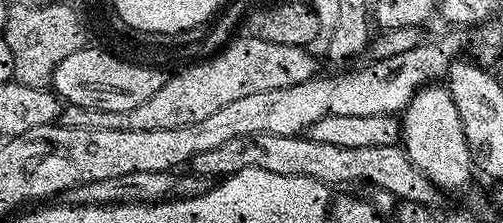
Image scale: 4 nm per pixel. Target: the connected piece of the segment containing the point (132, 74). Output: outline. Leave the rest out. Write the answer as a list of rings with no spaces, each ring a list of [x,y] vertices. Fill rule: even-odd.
[[[85,47],[74,51],[74,55],[66,55],[52,76],[51,88],[57,97],[69,105],[90,107],[102,111],[130,111],[130,107],[138,107],[138,103],[150,99],[154,91],[164,85],[166,73],[160,69],[151,69],[147,63],[135,65],[109,53],[107,48],[91,49]]]

